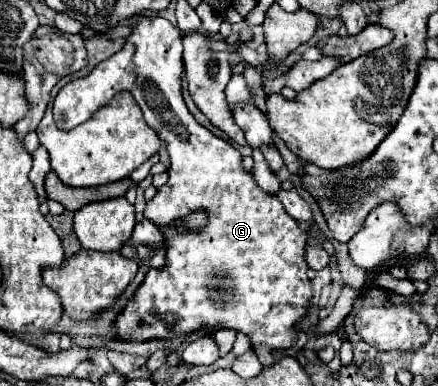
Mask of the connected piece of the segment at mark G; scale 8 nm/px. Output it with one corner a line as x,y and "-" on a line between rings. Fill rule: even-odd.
137,16
137,22
131,26
131,34
127,36
125,46
117,54
101,62
91,74
77,78
59,90
53,104
55,124
61,130
71,130
91,120
93,114
109,104
118,92
129,90
141,106
147,124
159,134
163,142
167,142
167,150
171,156
169,182
161,186
159,192
147,202
145,218
153,220
159,226
169,226
177,218
187,216
191,210
197,208
205,208
209,214
209,222
199,234
177,234
165,228
167,264
165,268
151,268
147,272
133,300
117,318
115,336
129,342
141,342
149,338
171,338
171,332
173,336
179,336
181,332
201,330
203,326
209,330
233,328
235,332
243,332
251,338
261,364
267,366
267,350
289,348
295,344
293,324
305,314
311,300
311,286
307,276
309,266
305,262
307,234
299,230
297,222
285,212
285,208
273,194
263,192
255,184
251,172
247,172
241,164
241,154
229,142
217,138
213,132
197,124
197,120
191,116
181,96
181,54
181,30
177,26
161,16
-
139,318
147,320
141,330
135,328

